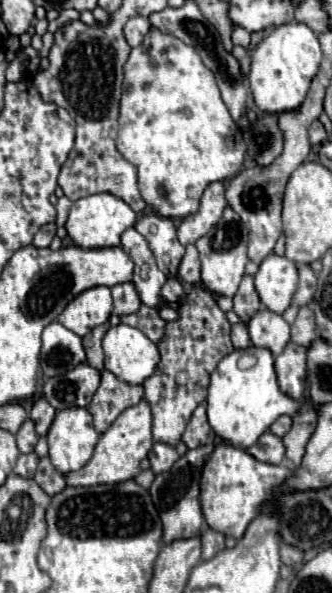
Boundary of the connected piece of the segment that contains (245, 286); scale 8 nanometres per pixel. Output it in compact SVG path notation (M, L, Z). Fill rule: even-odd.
M243 276L241 284L239 284L239 290L233 296L233 312L241 318L243 324L247 324L247 320L251 320L251 316L261 308L263 308L263 304L257 296L253 276Z

